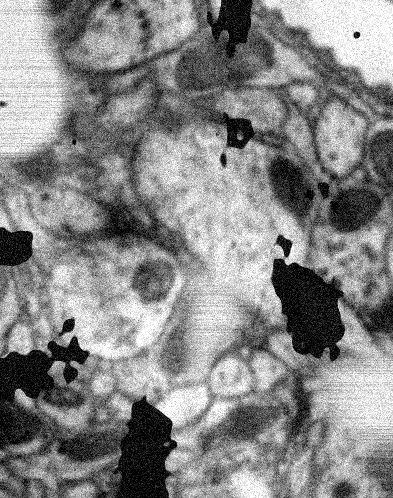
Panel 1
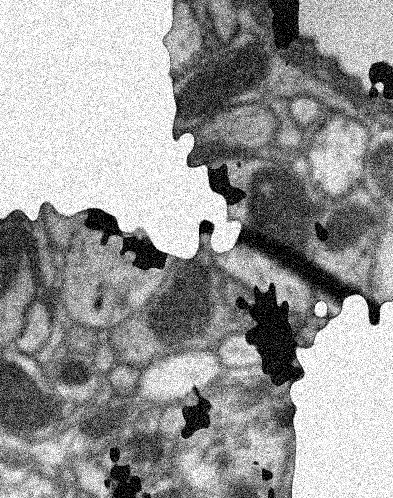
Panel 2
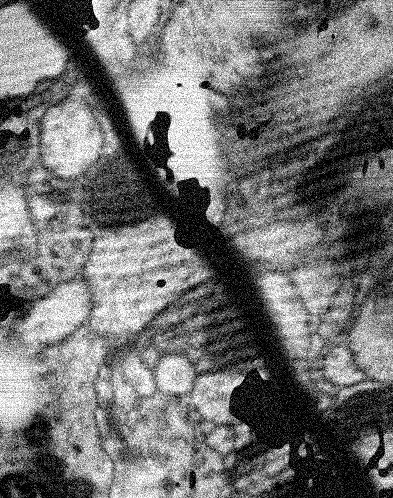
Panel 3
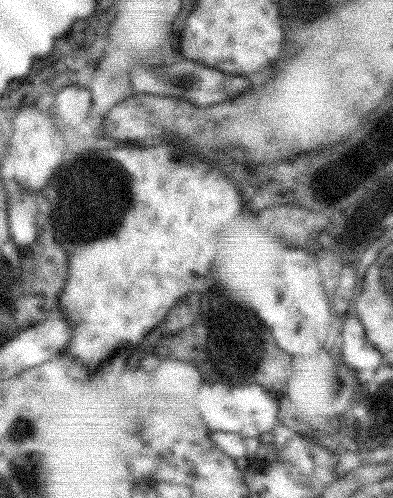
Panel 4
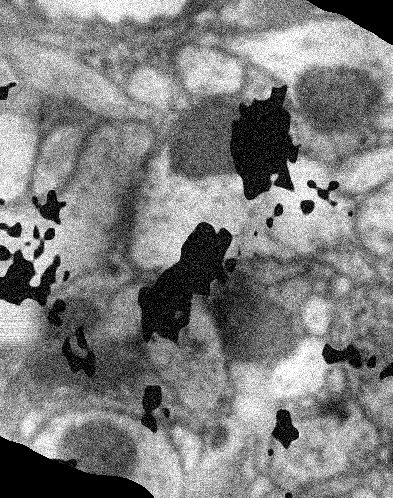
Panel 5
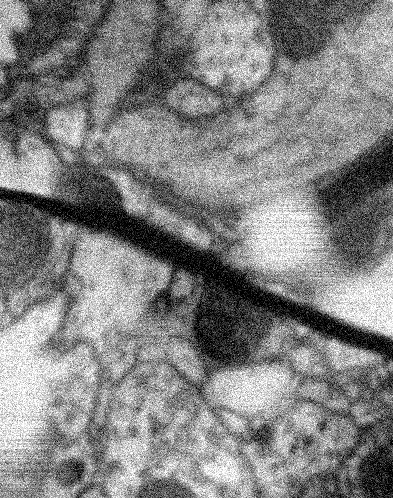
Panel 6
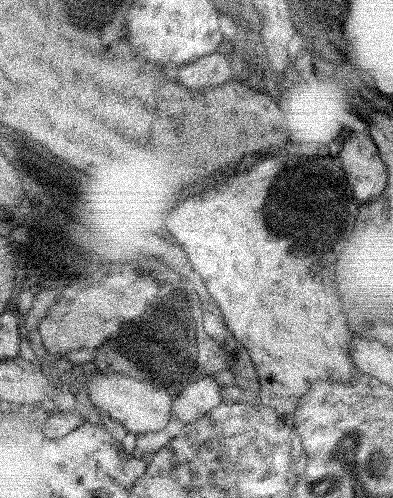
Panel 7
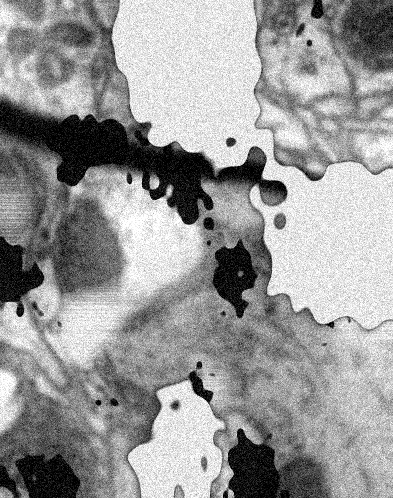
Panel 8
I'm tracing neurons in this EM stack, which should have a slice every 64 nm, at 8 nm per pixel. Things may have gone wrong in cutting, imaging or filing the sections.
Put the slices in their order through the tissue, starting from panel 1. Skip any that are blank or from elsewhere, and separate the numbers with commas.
1, 2, 3, 4, 5, 6, 7, 8

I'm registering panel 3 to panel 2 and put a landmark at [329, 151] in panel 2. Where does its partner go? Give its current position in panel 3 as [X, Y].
[82, 131]

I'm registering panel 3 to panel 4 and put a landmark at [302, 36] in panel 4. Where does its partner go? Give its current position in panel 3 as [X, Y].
[270, 55]

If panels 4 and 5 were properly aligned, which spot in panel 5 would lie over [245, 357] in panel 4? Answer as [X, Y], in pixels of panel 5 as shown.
[263, 341]

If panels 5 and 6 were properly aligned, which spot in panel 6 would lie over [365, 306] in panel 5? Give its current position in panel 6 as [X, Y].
[145, 390]

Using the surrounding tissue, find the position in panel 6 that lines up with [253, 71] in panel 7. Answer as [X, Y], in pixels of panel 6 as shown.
[146, 91]

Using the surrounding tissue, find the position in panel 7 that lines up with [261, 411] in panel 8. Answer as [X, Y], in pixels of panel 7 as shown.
[140, 66]

